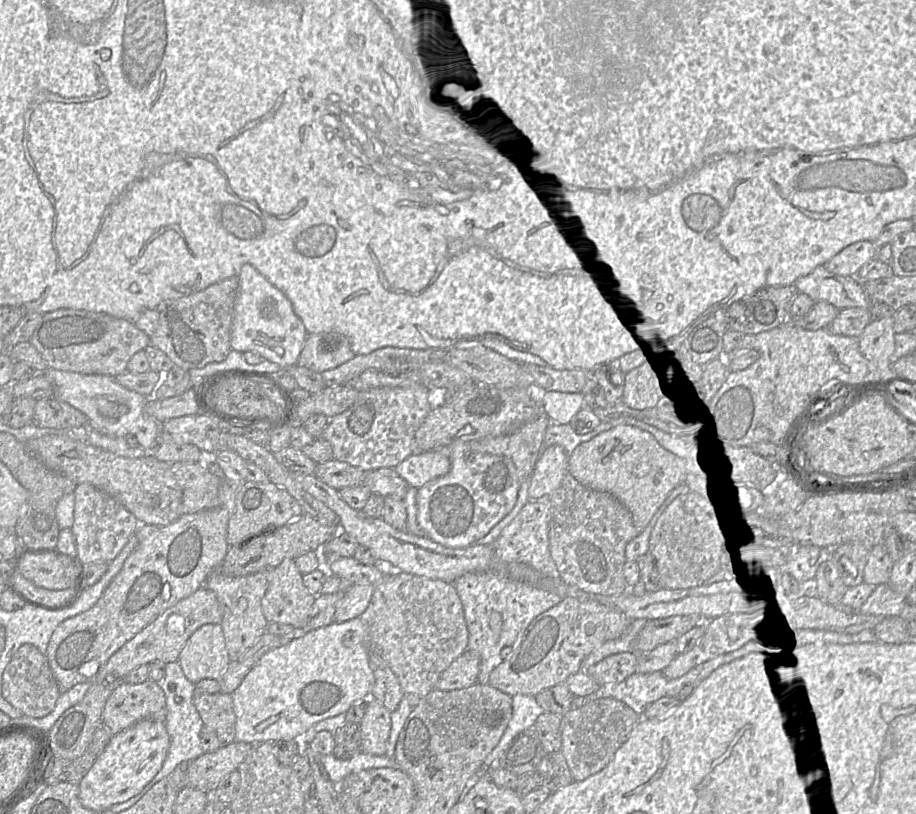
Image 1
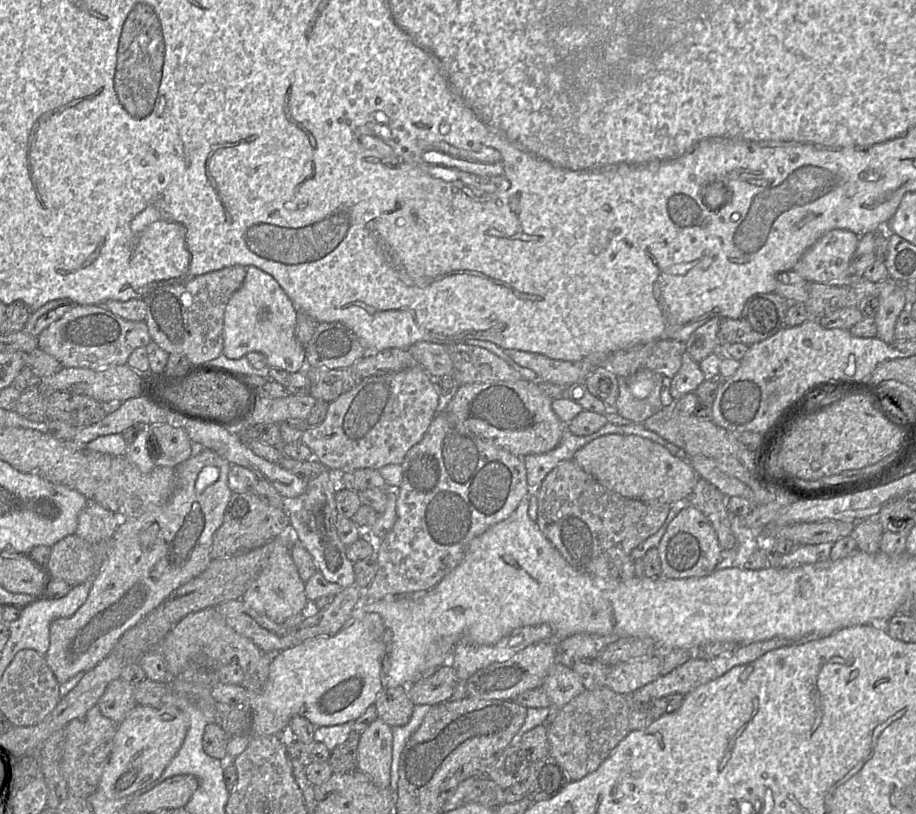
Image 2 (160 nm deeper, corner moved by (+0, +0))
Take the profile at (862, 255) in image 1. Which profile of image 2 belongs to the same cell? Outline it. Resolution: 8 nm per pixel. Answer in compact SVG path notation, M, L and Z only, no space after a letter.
M835 229L823 234L801 257L792 270L808 283L838 283L849 276L849 266L859 236Z

